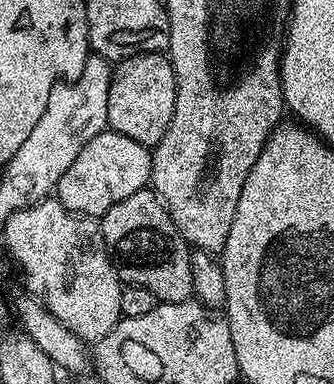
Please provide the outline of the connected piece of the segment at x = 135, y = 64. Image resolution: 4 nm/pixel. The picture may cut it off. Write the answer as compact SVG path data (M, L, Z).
M164 53L136 54L116 63L111 92L107 92L108 129L131 136L139 144L153 148L163 140L175 112L177 81L173 65Z

